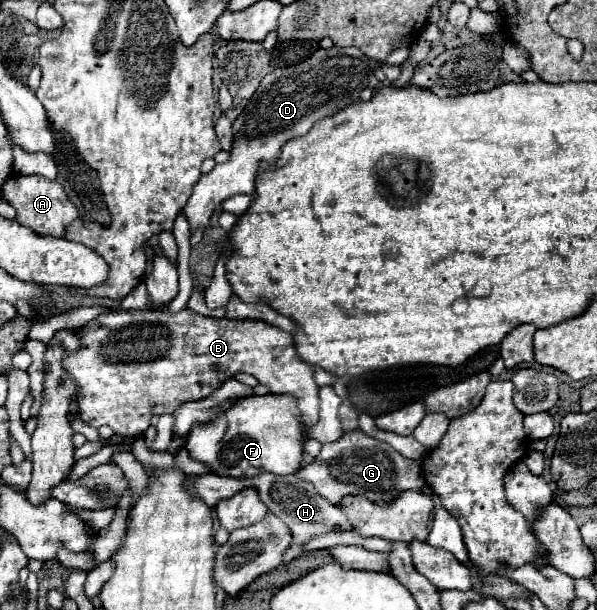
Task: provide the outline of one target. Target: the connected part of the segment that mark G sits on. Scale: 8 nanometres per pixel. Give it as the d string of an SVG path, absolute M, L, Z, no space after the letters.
M350 431L338 441L322 445L318 457L312 463L302 465L296 477L310 481L314 489L318 489L318 493L330 503L338 503L342 495L366 495L370 501L378 505L386 505L402 491L406 489L420 491L426 485L426 479L422 477L420 461L402 457L388 443L372 439L362 431Z

